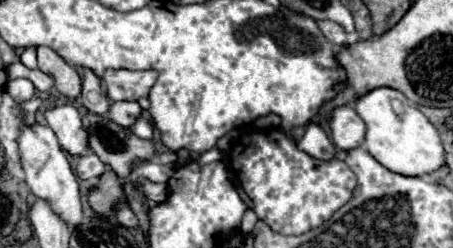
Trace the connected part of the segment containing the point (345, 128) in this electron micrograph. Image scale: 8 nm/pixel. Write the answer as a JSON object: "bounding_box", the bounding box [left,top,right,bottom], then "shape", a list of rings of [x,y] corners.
{"bounding_box":[330,104,366,152],"shape":[[[350,104],[334,110],[330,126],[332,126],[330,132],[332,132],[332,140],[334,140],[336,148],[348,152],[348,150],[364,144],[366,124]]]}

